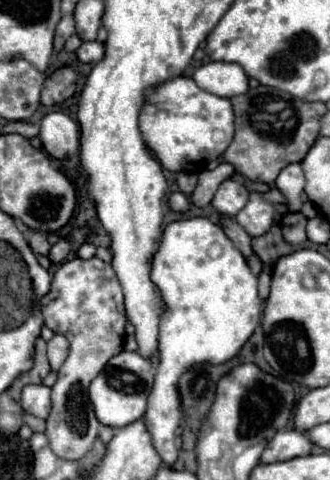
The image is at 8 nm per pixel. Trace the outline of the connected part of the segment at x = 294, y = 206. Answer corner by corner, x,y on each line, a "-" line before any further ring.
293,163
293,165
287,165
275,185
283,191
283,195
287,197
287,207
291,213
297,213
301,209
301,193
303,193
303,187
305,187
305,175
303,175
303,169
299,163

